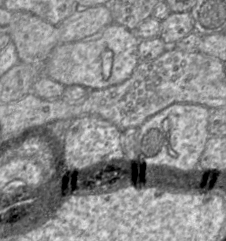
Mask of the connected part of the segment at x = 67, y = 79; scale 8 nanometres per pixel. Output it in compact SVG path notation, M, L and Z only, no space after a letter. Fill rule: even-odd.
M111 23L89 39L59 43L50 53L45 74L62 85L81 85L89 90L99 90L126 81L139 62L140 39L134 31L117 23Z

